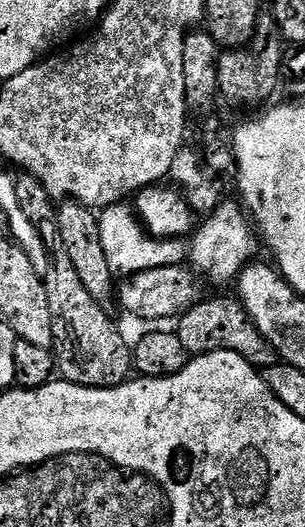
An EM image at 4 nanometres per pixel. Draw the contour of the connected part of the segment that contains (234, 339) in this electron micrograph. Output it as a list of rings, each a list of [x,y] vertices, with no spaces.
[[[238,298],[207,299],[190,307],[184,315],[178,316],[177,334],[181,345],[185,345],[188,356],[208,355],[214,351],[237,353],[244,361],[256,369],[275,366],[277,356],[270,345],[263,340],[261,333],[251,323]]]

